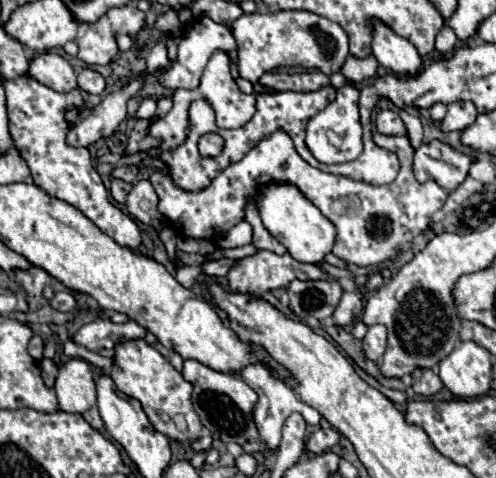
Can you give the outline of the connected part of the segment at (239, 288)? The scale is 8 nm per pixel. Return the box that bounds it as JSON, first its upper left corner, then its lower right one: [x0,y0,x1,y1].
[227,250,329,296]

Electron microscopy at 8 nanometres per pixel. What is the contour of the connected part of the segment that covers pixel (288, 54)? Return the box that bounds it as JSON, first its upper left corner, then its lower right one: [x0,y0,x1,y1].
[231,10,349,82]

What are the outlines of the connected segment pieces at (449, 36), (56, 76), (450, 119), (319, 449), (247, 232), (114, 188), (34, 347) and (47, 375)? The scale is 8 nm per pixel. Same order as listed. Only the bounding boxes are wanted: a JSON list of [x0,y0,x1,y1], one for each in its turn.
[[435,26,457,52],[29,54,77,92],[441,102,477,132],[305,428,339,454],[221,222,251,248],[111,180,131,204],[27,335,44,360],[39,358,57,388]]

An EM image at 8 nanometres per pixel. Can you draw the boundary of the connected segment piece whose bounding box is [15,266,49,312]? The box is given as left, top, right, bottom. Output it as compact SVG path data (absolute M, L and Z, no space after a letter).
M37 266L29 268L29 270L15 270L17 282L23 286L25 290L25 298L29 304L29 312L35 312L41 308L41 300L43 300L43 288L47 284L49 274Z

